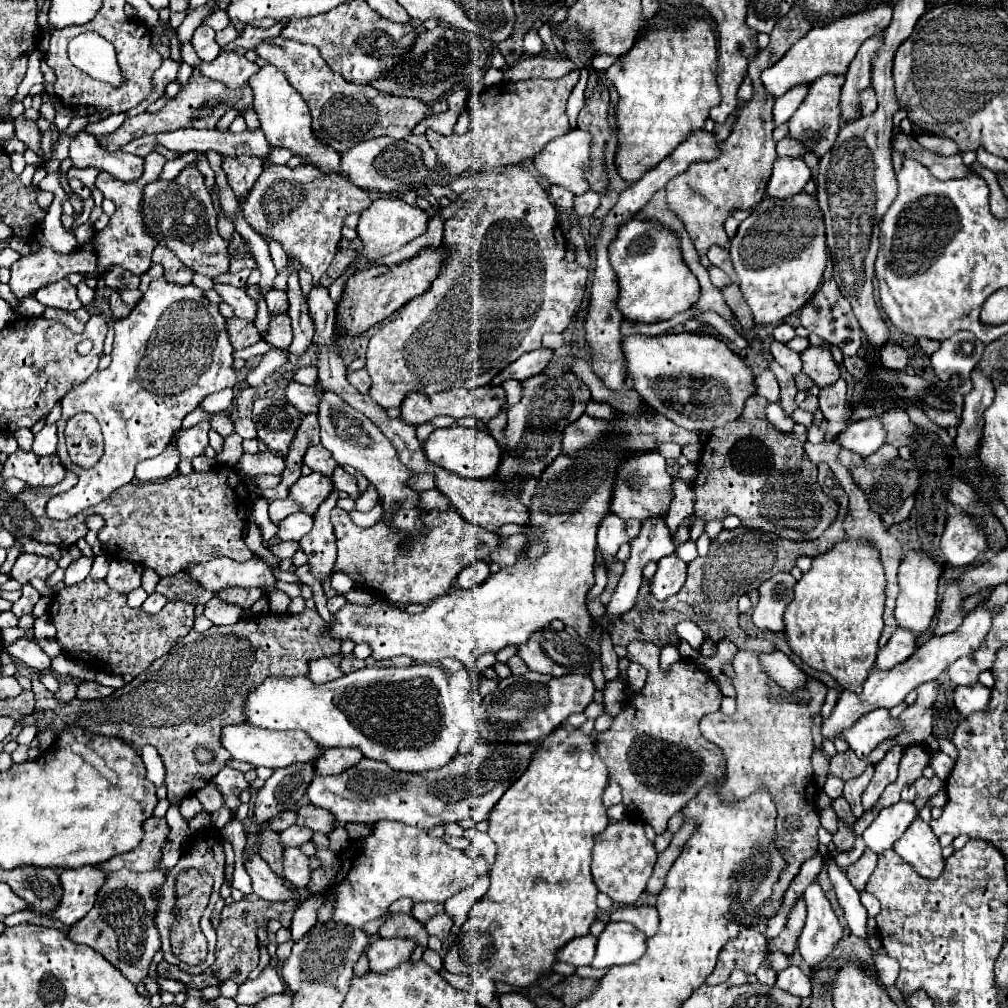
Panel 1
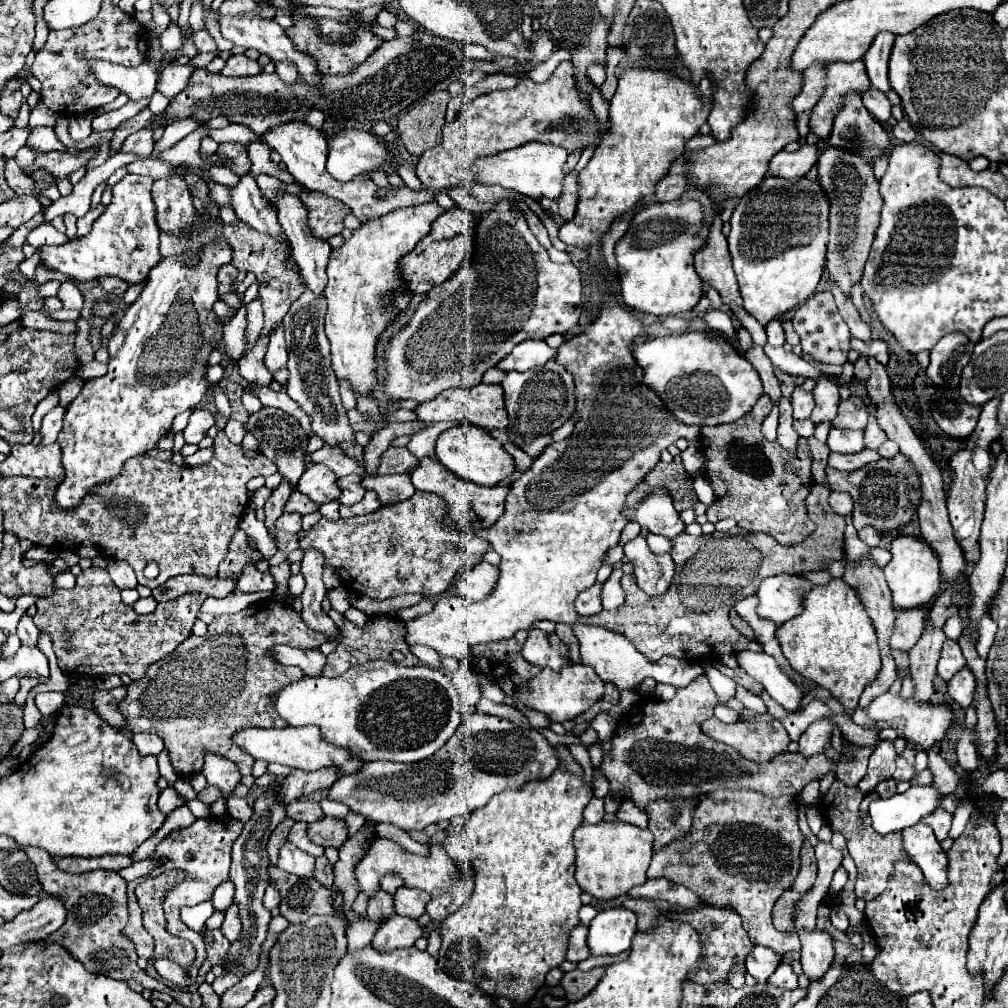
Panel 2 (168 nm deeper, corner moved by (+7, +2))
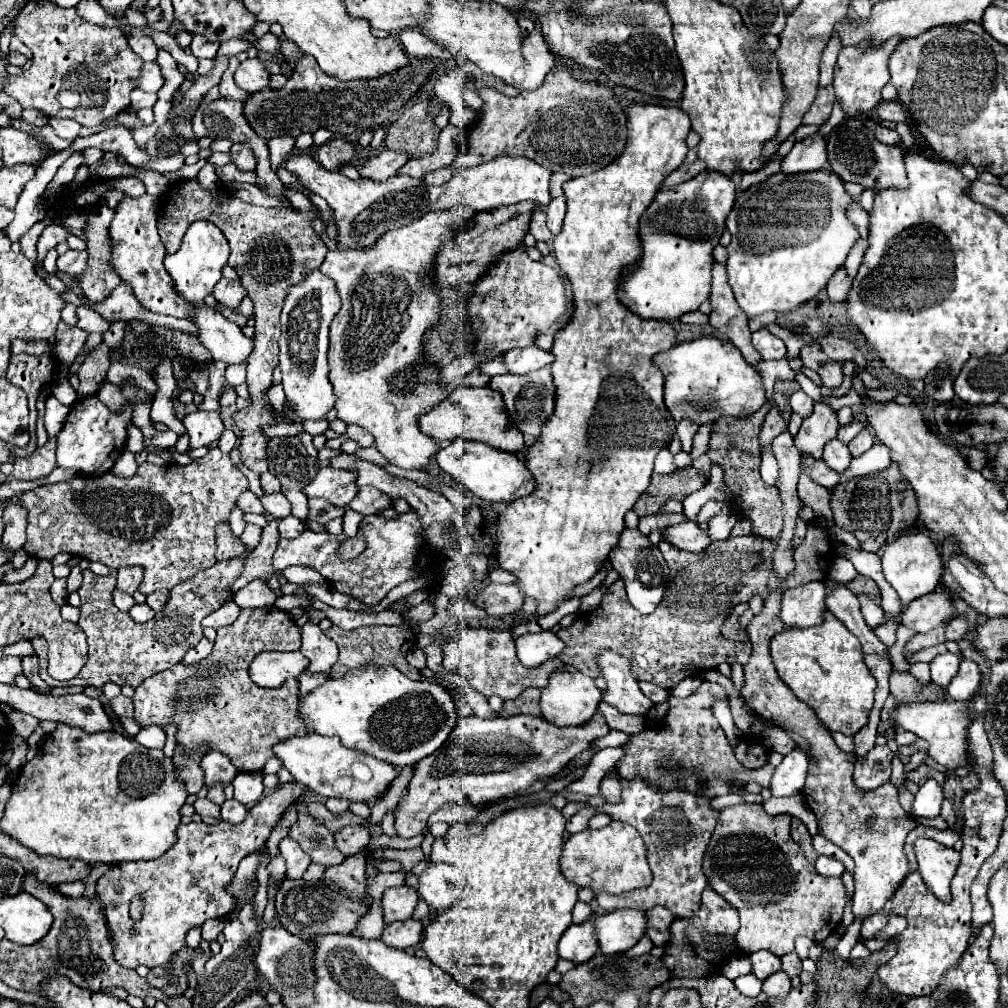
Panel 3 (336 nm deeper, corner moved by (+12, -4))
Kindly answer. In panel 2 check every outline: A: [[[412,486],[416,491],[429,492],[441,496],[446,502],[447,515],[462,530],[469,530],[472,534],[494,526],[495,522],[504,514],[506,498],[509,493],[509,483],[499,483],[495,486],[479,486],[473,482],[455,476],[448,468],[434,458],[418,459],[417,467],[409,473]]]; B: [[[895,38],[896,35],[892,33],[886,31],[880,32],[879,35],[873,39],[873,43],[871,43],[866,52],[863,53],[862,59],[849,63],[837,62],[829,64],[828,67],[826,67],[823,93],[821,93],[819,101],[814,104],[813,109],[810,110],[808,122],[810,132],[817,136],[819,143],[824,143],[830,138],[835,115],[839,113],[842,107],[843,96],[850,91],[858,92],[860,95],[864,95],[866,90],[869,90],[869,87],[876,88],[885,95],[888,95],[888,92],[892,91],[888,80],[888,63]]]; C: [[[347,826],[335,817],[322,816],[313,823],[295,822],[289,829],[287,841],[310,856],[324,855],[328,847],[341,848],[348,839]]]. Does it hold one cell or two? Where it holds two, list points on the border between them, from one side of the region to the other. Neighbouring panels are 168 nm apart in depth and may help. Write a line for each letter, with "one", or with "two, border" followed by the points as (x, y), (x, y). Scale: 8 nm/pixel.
A: one
B: two, border (862, 59), (864, 70), (871, 86)
C: two, border (308, 823), (305, 829), (306, 835), (324, 848)

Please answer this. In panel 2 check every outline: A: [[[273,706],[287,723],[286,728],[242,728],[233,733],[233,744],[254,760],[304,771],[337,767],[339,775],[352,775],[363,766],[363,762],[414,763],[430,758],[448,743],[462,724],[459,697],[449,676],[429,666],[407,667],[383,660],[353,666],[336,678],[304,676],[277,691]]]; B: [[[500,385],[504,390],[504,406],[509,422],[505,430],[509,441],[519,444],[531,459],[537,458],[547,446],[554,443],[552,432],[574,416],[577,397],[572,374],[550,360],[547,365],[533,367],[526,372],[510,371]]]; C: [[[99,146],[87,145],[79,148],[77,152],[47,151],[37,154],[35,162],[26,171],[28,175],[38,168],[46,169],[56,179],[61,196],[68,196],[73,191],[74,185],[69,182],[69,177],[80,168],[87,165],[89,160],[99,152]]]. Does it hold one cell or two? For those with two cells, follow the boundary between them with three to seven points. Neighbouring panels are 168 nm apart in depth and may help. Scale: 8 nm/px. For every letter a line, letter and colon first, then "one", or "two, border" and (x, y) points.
A: two, border (287, 727), (289, 725), (312, 724), (328, 743), (345, 747), (362, 762)
B: one
C: one

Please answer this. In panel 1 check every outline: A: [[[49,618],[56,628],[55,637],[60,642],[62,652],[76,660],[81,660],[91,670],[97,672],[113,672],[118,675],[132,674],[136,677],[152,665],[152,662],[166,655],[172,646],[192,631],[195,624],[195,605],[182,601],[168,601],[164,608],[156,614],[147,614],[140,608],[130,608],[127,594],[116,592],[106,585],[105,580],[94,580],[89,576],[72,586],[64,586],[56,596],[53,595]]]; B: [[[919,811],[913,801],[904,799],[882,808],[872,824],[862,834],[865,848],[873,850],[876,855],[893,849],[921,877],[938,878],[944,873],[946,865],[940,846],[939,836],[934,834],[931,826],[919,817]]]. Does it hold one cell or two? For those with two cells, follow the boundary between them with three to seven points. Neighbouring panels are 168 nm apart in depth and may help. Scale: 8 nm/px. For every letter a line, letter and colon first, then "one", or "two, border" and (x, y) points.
A: one
B: two, border (918, 817), (901, 834), (892, 846), (893, 848)

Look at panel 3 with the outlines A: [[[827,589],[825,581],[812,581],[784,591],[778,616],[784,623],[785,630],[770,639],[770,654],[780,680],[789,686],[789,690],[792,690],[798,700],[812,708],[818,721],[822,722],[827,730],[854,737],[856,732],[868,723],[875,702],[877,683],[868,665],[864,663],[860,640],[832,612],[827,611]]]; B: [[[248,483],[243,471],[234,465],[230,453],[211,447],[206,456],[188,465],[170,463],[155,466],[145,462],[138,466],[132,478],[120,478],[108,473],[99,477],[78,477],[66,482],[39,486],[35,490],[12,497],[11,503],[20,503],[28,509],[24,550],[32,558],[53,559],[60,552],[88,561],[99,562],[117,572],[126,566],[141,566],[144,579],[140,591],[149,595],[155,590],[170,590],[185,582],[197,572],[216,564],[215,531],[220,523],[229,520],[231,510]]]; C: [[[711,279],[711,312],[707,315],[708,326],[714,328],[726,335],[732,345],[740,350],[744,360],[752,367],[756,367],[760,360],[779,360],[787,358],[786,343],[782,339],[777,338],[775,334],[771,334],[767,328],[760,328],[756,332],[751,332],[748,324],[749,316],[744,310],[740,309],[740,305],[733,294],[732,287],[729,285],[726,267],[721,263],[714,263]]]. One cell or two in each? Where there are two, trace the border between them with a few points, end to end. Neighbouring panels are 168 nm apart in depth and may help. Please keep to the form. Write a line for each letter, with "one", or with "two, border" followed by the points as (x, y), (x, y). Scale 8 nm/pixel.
A: two, border (826, 610), (823, 613), (821, 622), (817, 625), (785, 628)
B: one
C: two, border (753, 332), (750, 335), (751, 344), (763, 359)

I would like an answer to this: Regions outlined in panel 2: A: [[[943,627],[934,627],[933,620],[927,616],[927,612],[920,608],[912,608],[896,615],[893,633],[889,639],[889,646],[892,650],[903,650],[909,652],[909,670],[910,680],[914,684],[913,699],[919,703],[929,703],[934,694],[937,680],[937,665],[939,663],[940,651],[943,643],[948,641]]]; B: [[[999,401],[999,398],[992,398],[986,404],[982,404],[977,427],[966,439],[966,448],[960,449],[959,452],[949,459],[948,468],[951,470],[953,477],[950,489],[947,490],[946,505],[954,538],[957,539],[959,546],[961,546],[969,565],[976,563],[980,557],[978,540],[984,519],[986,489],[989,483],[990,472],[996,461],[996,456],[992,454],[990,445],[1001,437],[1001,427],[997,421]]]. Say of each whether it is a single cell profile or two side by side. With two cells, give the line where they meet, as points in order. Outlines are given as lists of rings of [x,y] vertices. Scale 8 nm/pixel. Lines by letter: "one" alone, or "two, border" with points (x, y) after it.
A: two, border (927, 616), (917, 641), (907, 650)
B: one

